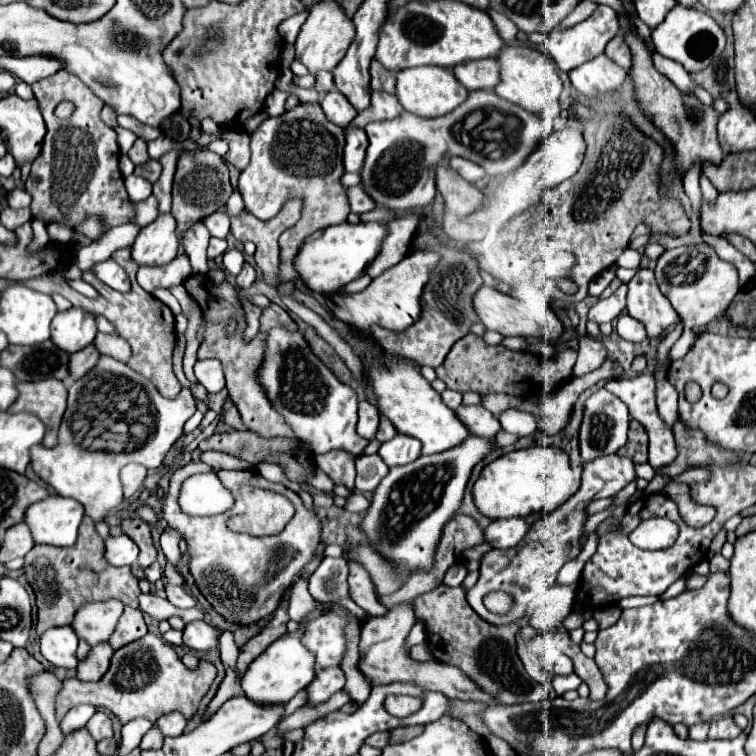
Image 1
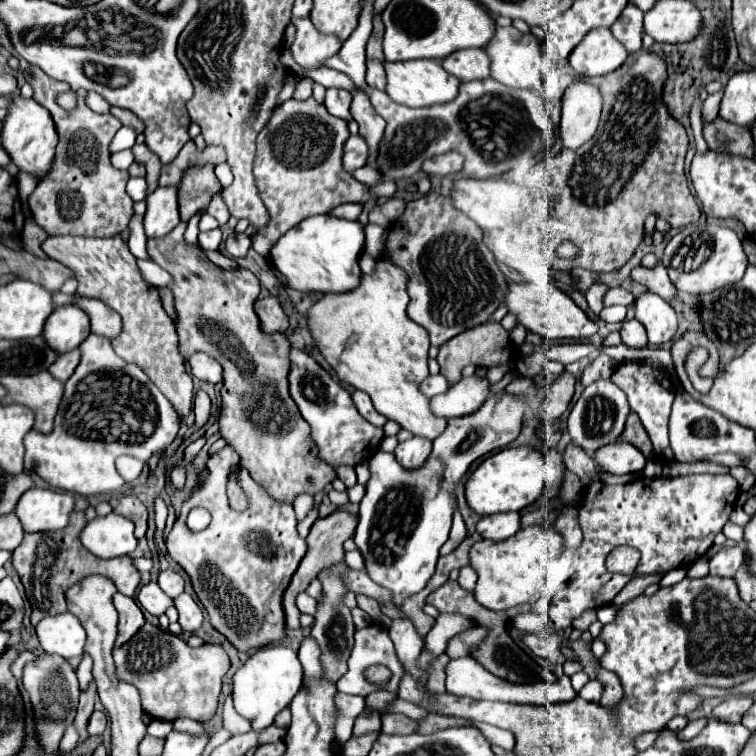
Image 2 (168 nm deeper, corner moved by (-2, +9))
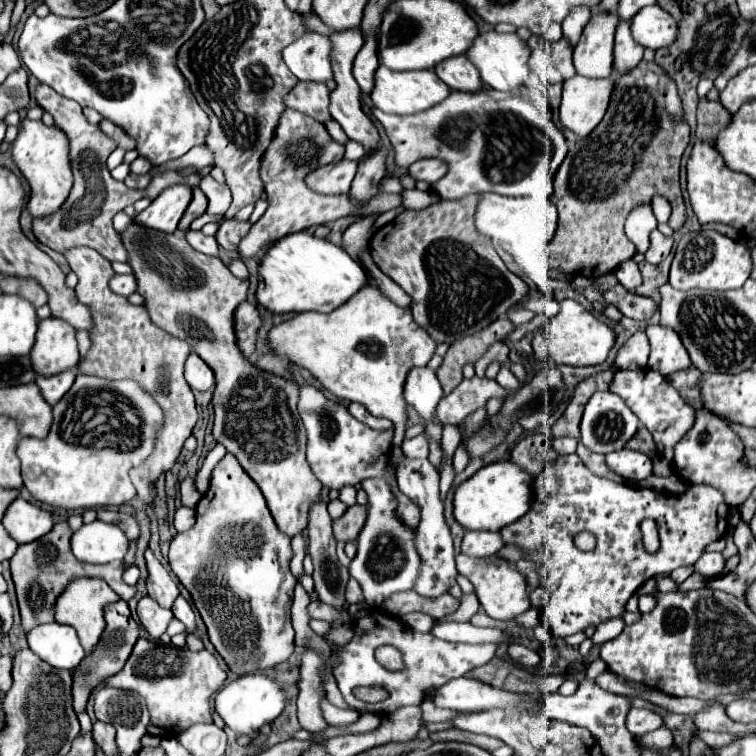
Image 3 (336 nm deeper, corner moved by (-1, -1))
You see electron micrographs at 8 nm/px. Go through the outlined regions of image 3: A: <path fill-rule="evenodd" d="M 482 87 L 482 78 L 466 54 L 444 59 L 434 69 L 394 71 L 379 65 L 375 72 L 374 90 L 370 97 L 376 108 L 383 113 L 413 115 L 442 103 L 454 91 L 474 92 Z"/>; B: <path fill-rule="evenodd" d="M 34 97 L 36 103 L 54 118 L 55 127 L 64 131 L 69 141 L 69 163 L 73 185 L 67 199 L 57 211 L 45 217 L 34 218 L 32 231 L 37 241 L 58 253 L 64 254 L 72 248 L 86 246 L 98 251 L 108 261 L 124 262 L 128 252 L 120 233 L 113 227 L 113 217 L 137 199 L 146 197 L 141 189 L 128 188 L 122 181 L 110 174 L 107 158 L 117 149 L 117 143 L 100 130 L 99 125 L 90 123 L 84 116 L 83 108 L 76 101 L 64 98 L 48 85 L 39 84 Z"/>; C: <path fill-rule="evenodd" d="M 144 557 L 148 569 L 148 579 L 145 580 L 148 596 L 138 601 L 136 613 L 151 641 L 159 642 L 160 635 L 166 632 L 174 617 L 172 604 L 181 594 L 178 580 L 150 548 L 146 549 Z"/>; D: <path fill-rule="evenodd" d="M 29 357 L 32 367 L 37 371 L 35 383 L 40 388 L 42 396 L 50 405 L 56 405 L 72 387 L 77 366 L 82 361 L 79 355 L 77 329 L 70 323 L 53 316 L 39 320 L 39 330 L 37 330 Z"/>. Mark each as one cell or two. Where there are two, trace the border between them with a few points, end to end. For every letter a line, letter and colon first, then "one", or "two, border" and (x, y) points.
A: two, border (433, 69), (435, 74), (451, 90)
B: one
C: two, border (148, 596), (159, 604), (170, 609)
D: two, border (76, 368), (68, 368), (49, 376), (37, 376)

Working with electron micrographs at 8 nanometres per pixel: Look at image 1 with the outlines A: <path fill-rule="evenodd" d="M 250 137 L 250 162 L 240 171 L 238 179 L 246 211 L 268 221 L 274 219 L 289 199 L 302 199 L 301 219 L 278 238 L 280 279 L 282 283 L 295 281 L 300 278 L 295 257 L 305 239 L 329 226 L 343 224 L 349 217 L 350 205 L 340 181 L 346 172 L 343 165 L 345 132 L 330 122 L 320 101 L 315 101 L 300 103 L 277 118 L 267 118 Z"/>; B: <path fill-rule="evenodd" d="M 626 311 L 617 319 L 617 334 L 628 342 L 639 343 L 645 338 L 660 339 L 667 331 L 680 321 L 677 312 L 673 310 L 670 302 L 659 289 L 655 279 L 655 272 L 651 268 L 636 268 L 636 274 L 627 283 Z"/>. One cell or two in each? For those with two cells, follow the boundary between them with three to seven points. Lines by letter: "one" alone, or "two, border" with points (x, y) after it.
A: one
B: two, border (625, 312), (628, 312), (643, 325), (648, 337)

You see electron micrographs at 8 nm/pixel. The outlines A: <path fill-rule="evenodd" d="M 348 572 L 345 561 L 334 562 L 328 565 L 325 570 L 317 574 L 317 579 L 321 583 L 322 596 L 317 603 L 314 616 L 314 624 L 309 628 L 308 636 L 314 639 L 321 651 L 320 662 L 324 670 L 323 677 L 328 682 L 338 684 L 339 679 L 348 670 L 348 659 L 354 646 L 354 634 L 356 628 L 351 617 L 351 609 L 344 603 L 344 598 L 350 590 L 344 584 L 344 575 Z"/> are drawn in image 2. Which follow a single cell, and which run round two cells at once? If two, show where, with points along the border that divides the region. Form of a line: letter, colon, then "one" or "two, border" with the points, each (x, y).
A: one

